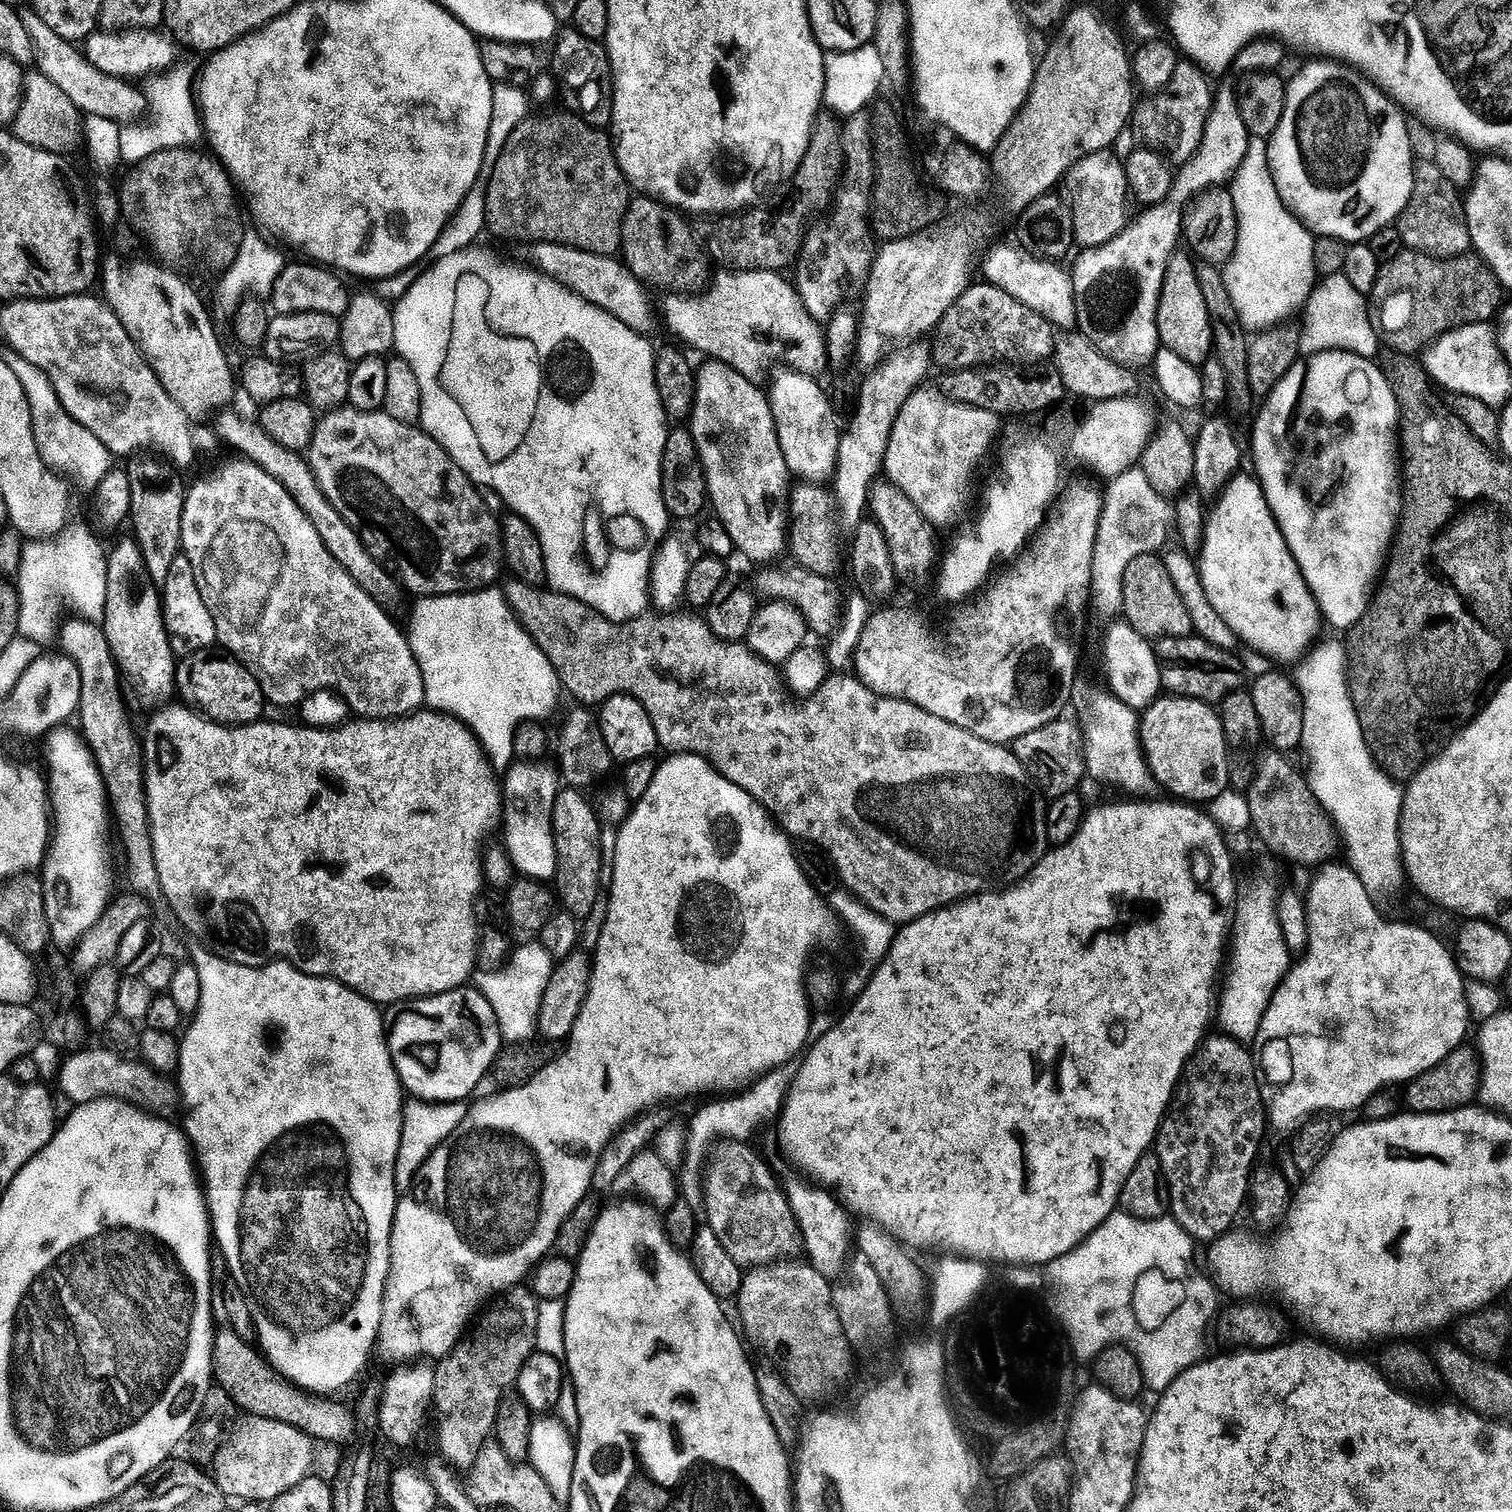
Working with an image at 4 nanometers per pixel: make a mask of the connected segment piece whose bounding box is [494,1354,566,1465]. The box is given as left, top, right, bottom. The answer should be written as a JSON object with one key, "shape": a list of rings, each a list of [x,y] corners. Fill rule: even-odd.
{"shape":[[[541,1354],[529,1358],[522,1370],[518,1385],[518,1393],[520,1392],[525,1405],[515,1398],[506,1400],[503,1407],[500,1408],[499,1420],[496,1423],[494,1440],[506,1459],[517,1465],[523,1465],[529,1459],[534,1414],[548,1414],[551,1413],[548,1412],[551,1408],[558,1407],[560,1399],[564,1396],[564,1384],[566,1388],[566,1368],[561,1361]]]}

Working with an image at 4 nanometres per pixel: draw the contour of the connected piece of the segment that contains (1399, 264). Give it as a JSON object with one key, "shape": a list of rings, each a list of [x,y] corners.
{"shape":[[[1405,250],[1393,260],[1381,263],[1377,284],[1370,295],[1370,308],[1387,347],[1389,344],[1396,354],[1420,354],[1447,332],[1470,326],[1472,323],[1487,324],[1496,320],[1506,300],[1504,295],[1506,289],[1500,279],[1479,258],[1435,260],[1433,256]]]}

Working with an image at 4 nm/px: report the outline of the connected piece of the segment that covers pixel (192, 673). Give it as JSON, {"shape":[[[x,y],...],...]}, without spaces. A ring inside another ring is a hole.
{"shape":[[[192,654],[176,665],[175,687],[180,688],[183,703],[199,710],[209,720],[229,728],[243,728],[259,724],[265,719],[266,697],[262,686],[256,680],[256,673],[247,664],[240,663],[227,655]],[[228,659],[228,660],[227,660]]]}

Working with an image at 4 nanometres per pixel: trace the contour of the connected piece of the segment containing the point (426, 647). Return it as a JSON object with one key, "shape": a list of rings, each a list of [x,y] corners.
{"shape":[[[495,587],[460,596],[417,599],[408,644],[424,675],[429,709],[456,717],[471,728],[493,769],[504,774],[517,759],[517,735],[529,722],[543,721],[562,697],[560,675],[520,625],[503,591]]]}

